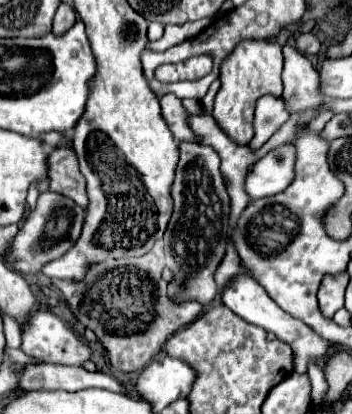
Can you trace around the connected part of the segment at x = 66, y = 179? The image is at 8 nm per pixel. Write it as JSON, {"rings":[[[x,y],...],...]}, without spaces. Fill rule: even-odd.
{"rings":[[[58,147],[50,153],[50,191],[72,199],[82,209],[88,207],[86,181],[78,169],[78,159],[72,149]]]}

